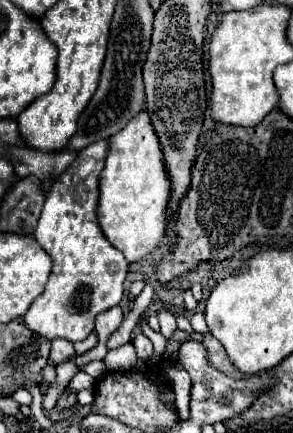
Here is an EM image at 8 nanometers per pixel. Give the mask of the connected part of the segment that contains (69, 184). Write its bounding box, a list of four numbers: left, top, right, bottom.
[24,138,128,342]

